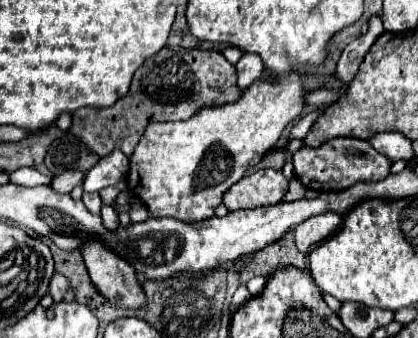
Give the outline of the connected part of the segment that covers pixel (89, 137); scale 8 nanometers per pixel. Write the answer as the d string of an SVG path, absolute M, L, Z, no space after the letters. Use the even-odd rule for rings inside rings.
M165 46L153 60L145 60L145 64L135 72L125 98L117 100L109 108L75 110L69 132L79 136L81 142L85 142L85 146L99 156L107 156L113 148L121 150L125 156L131 156L151 122L185 120L203 106L223 106L235 102L239 96L241 90L237 88L235 66L229 64L221 52Z

